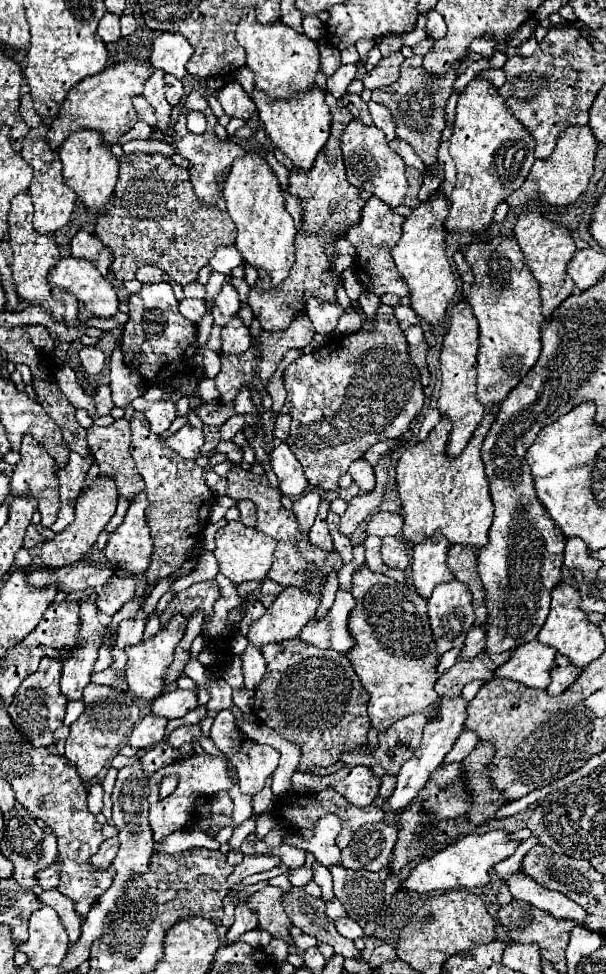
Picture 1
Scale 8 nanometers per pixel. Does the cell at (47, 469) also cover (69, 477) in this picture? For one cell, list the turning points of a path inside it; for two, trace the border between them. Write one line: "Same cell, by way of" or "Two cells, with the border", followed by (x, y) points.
Two cells, with the border (50, 528), (56, 522), (57, 514), (61, 505), (59, 498), (58, 479), (58, 473), (61, 468)

